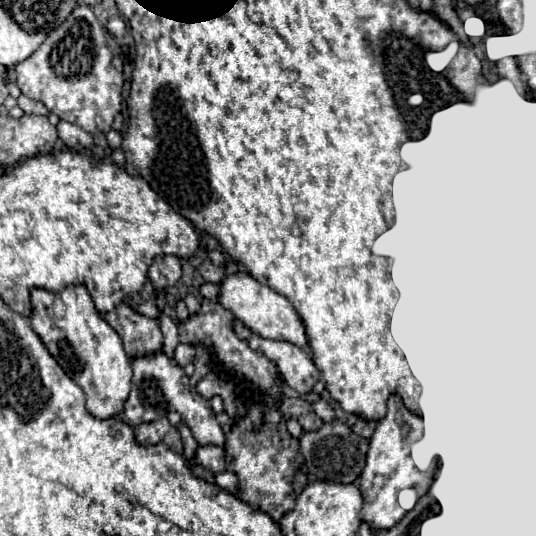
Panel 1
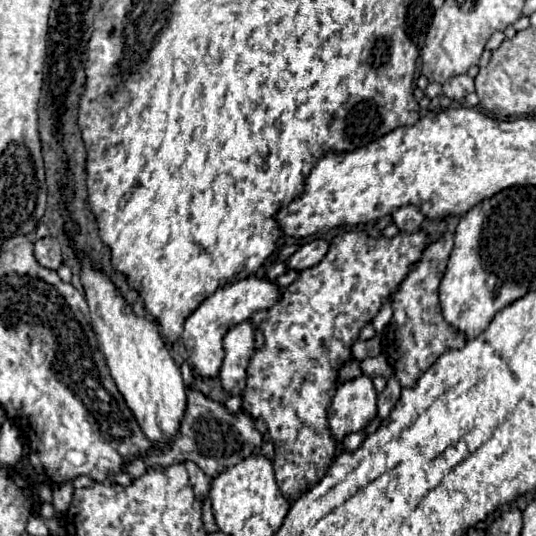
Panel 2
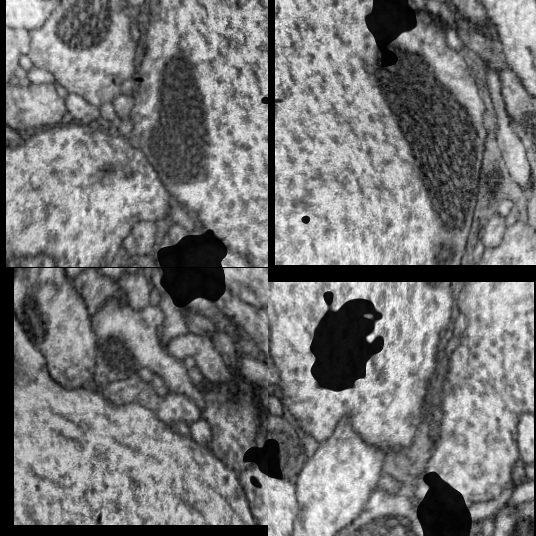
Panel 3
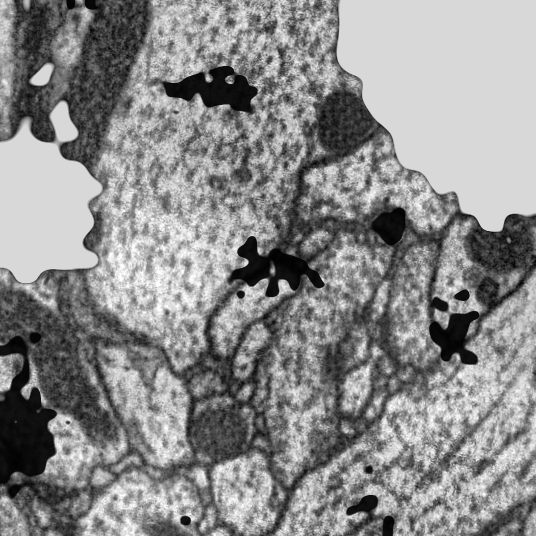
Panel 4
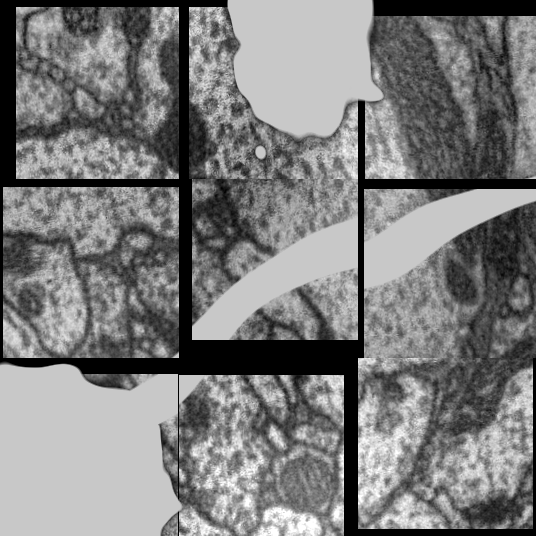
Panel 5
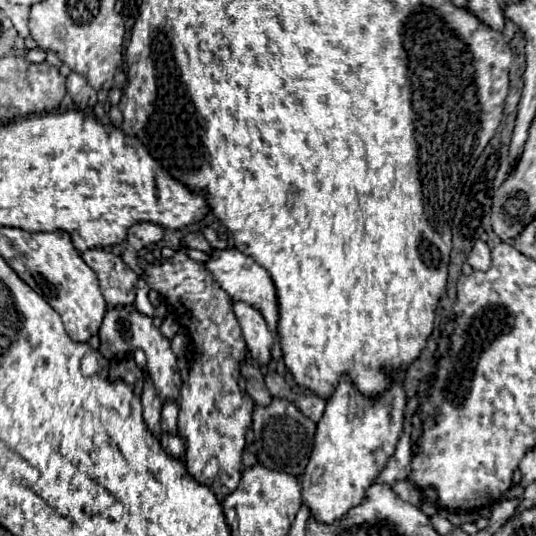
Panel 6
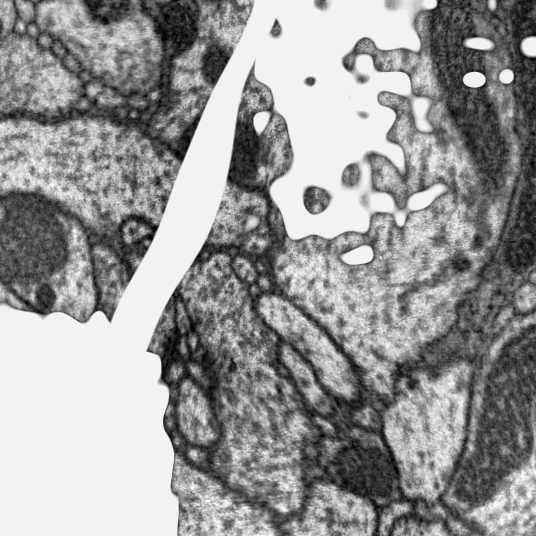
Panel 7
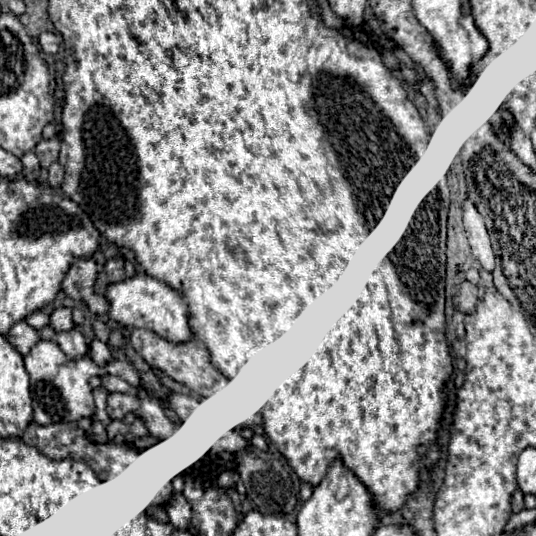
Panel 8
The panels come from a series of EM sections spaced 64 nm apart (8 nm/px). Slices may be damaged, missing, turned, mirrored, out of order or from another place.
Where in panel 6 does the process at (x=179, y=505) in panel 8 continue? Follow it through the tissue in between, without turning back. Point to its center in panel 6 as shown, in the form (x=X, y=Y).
(x=176, y=447)

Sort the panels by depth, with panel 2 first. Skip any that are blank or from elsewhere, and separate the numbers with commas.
2, 7, 4, 5, 6, 1, 3, 8

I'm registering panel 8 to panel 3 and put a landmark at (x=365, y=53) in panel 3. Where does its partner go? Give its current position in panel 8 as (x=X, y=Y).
(x=297, y=75)

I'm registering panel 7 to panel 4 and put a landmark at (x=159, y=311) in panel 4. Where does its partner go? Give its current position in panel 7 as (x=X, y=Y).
(x=384, y=341)

